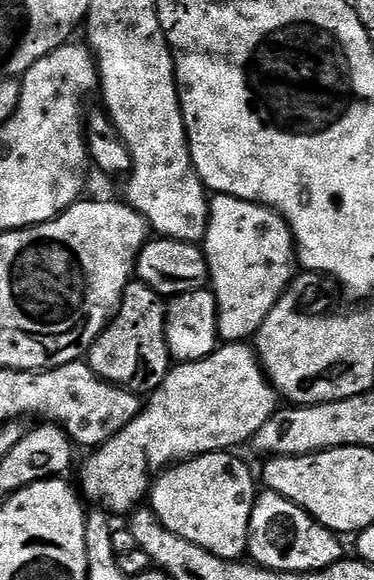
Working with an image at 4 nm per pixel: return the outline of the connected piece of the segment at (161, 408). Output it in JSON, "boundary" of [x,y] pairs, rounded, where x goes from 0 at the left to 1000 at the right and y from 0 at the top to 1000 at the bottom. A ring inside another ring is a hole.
{"boundary":[[[610,590],[580,598],[548,621],[505,621],[452,633],[428,667],[393,684],[372,714],[305,755],[267,767],[214,807],[214,834],[222,853],[270,869],[291,884],[342,886],[398,853],[412,824],[463,797],[511,793],[519,786],[548,786],[564,779],[607,779],[628,766],[660,767],[674,752],[743,709],[743,678],[706,647],[706,636],[676,602],[652,590]]]}

